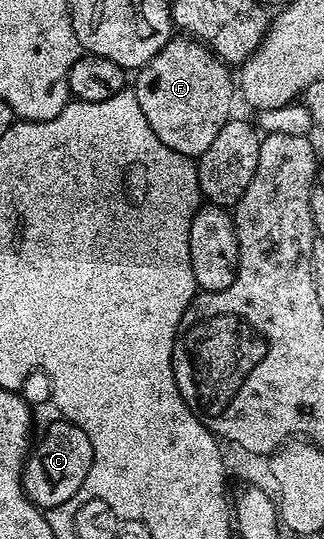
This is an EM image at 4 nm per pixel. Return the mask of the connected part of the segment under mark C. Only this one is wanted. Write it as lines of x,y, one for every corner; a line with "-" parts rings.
57,420
42,434
42,439
33,443
26,455
26,465
22,467
22,487
27,498
43,511
64,504
84,484
88,468
92,468
94,449
88,436
76,424

